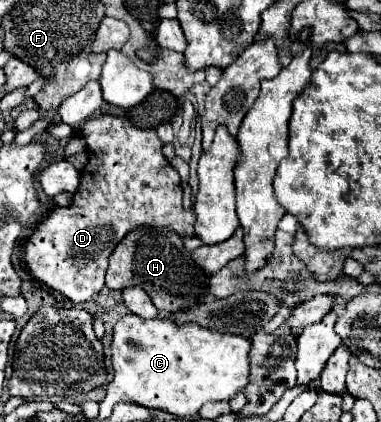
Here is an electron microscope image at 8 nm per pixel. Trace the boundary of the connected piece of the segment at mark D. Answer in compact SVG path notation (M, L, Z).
M99 115L89 119L81 129L81 137L87 141L89 163L81 173L79 191L73 195L73 203L65 209L55 209L25 243L25 261L33 277L47 287L63 293L73 303L85 303L93 299L105 285L107 259L119 241L139 227L171 227L181 237L195 237L195 213L181 207L181 177L175 167L161 153L161 139L155 129L139 129L125 117Z

